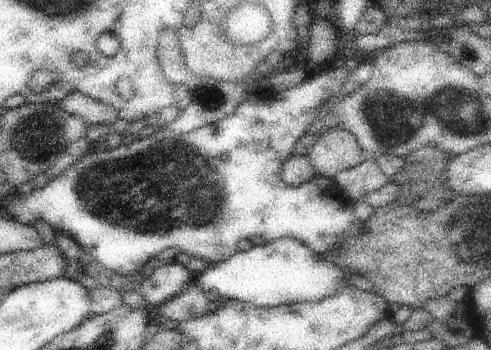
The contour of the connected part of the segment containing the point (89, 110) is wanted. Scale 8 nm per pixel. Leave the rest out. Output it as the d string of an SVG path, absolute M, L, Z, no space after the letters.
M80 91L68 94L62 102L57 102L57 105L70 114L83 118L88 125L106 124L111 126L120 118L120 114L110 104L98 102Z

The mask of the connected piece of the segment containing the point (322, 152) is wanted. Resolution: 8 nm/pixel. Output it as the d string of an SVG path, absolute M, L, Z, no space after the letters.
M337 125L323 132L318 137L318 140L314 143L308 155L318 175L334 179L341 172L350 170L350 168L354 168L354 166L360 164L364 160L363 153L362 147L356 140L356 137L344 127Z

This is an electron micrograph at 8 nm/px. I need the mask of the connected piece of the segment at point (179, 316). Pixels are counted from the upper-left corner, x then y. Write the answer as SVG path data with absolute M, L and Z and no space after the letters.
M190 283L184 287L182 294L161 304L155 310L155 312L160 312L160 316L151 316L150 323L156 326L160 323L160 317L170 318L174 322L184 322L201 317L209 311L208 302L206 293L200 290L200 286Z

